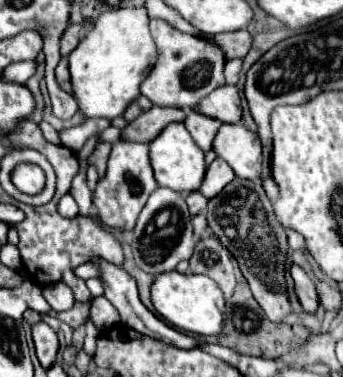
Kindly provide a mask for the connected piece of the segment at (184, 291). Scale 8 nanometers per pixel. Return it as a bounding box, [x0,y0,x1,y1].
[152,271,224,335]

